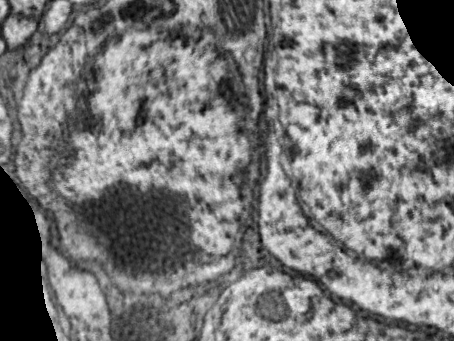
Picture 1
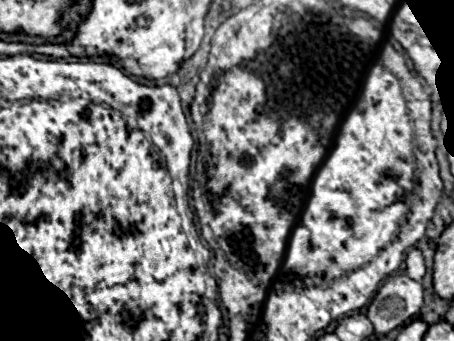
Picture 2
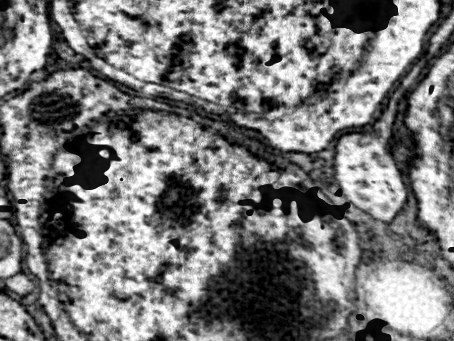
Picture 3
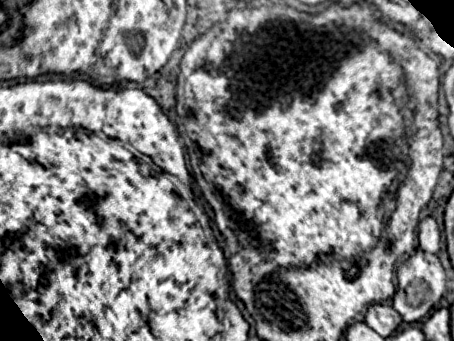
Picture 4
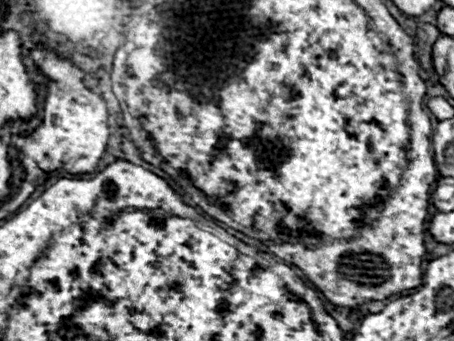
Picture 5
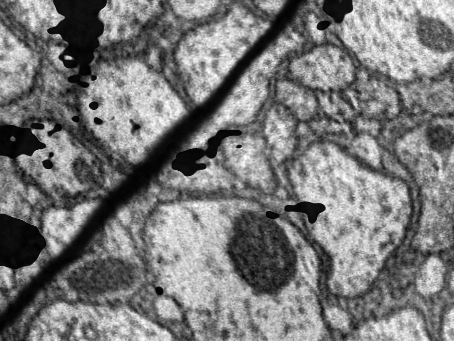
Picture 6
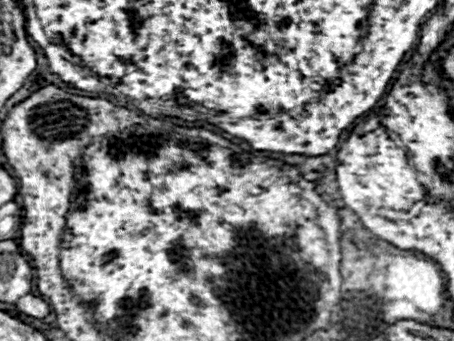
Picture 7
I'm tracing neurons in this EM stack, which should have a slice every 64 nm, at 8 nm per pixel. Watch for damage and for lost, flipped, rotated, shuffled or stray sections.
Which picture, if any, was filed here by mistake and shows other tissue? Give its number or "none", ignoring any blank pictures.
6

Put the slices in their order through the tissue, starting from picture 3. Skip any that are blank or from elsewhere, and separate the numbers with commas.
3, 5, 2, 7, 4, 1

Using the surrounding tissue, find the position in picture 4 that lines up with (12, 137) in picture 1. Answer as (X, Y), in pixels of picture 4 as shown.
(441, 110)

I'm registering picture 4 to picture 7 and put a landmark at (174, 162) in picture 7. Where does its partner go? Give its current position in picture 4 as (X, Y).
(241, 198)

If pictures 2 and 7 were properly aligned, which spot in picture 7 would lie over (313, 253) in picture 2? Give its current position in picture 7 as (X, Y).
(90, 223)

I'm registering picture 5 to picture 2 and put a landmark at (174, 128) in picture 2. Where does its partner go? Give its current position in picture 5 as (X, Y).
(147, 182)

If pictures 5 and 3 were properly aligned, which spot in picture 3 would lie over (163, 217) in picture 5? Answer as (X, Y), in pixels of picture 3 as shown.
(263, 113)

